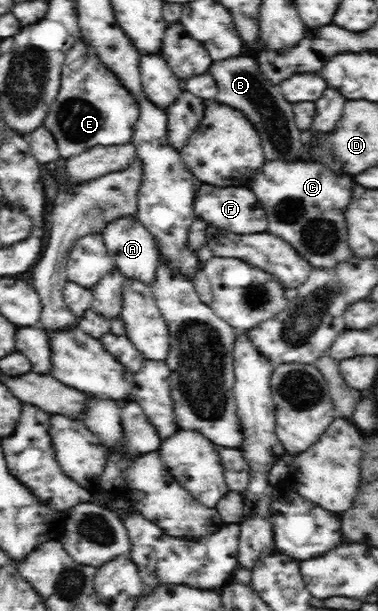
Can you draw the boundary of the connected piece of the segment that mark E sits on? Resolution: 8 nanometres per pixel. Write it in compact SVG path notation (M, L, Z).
M77 38L75 46L65 53L65 61L61 70L60 90L50 110L44 119L42 126L52 133L59 157L70 158L80 156L90 147L112 147L120 144L128 144L132 140L132 132L135 130L136 120L139 120L139 104L135 96L132 96L128 88L120 83L120 78L108 67L104 67L99 56L96 56L94 47Z

